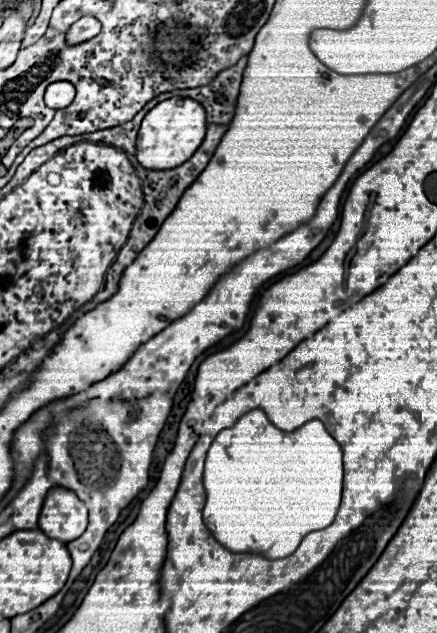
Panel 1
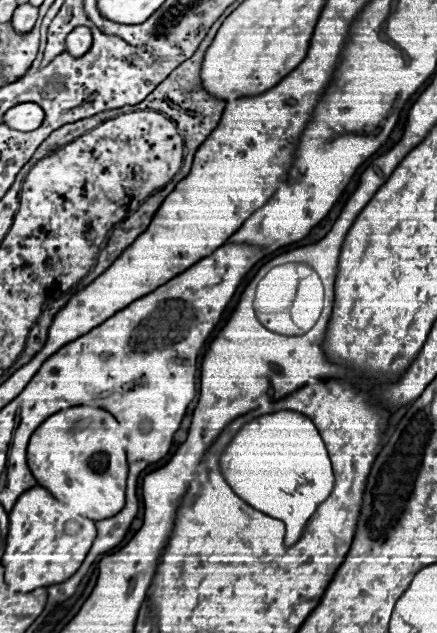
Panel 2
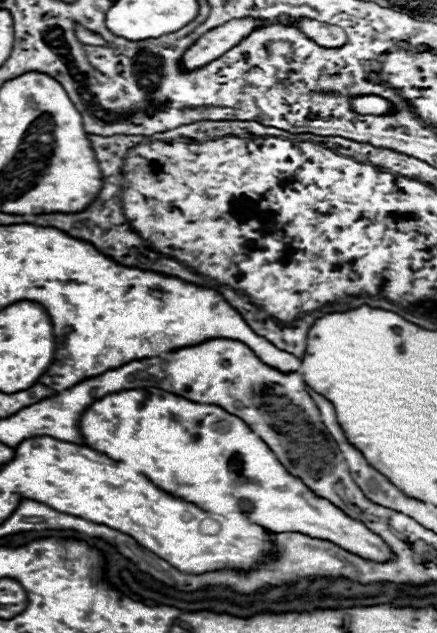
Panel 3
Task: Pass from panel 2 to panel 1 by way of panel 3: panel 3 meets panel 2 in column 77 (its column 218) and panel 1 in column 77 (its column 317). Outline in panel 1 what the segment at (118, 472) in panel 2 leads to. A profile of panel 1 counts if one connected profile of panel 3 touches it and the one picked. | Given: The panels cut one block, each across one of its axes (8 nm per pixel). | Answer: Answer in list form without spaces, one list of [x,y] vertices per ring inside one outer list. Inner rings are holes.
[[[52,488],[46,494],[40,514],[40,530],[48,538],[68,544],[80,538],[86,526],[88,526],[88,508],[72,490]]]

